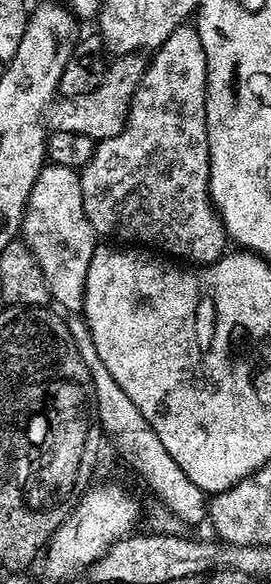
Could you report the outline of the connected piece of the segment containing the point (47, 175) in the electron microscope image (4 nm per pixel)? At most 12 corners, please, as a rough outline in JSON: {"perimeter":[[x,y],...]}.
{"perimeter":[[45,164],[19,221],[41,272],[63,264],[79,190],[72,165]]}

